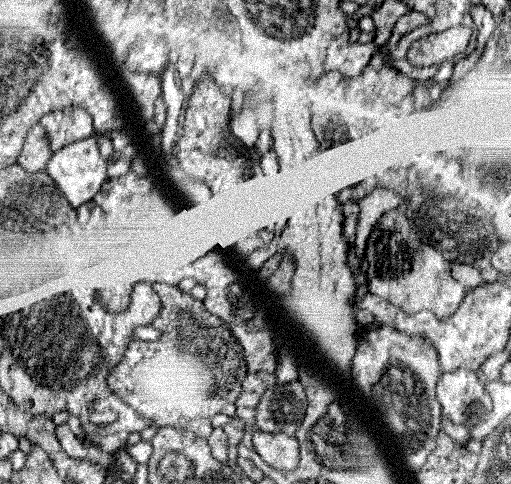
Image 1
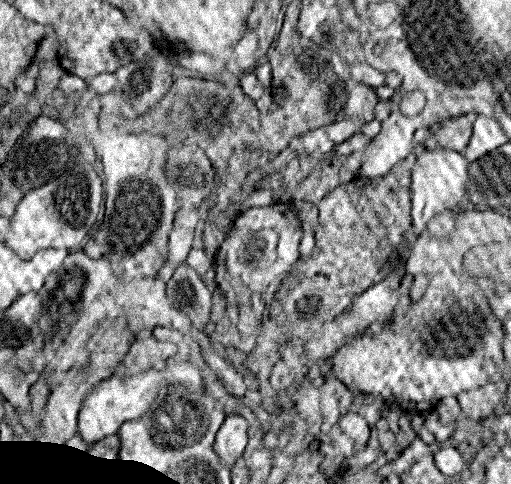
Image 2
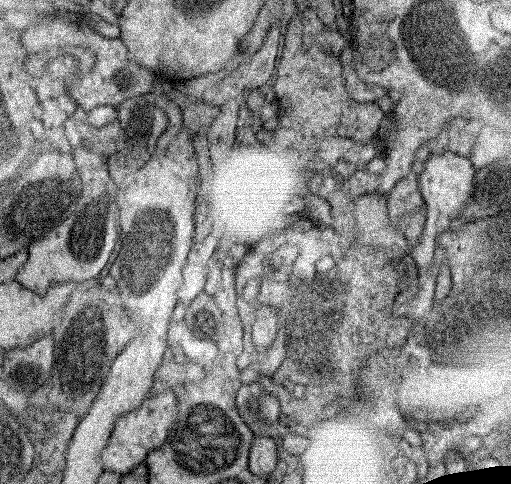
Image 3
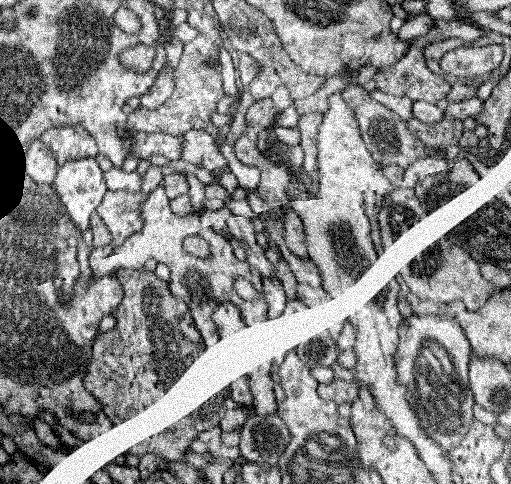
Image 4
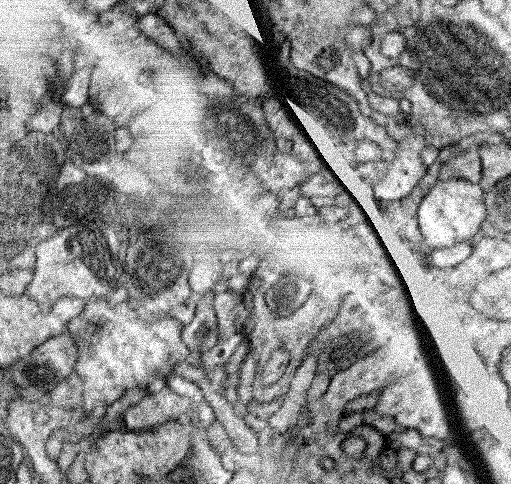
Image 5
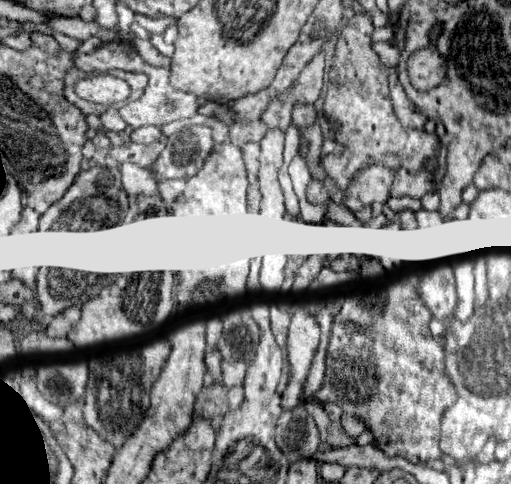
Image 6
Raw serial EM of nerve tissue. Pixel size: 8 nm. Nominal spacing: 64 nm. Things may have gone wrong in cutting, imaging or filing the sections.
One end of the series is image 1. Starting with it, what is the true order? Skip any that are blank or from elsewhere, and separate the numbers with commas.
1, 4, 6, 3, 2, 5

